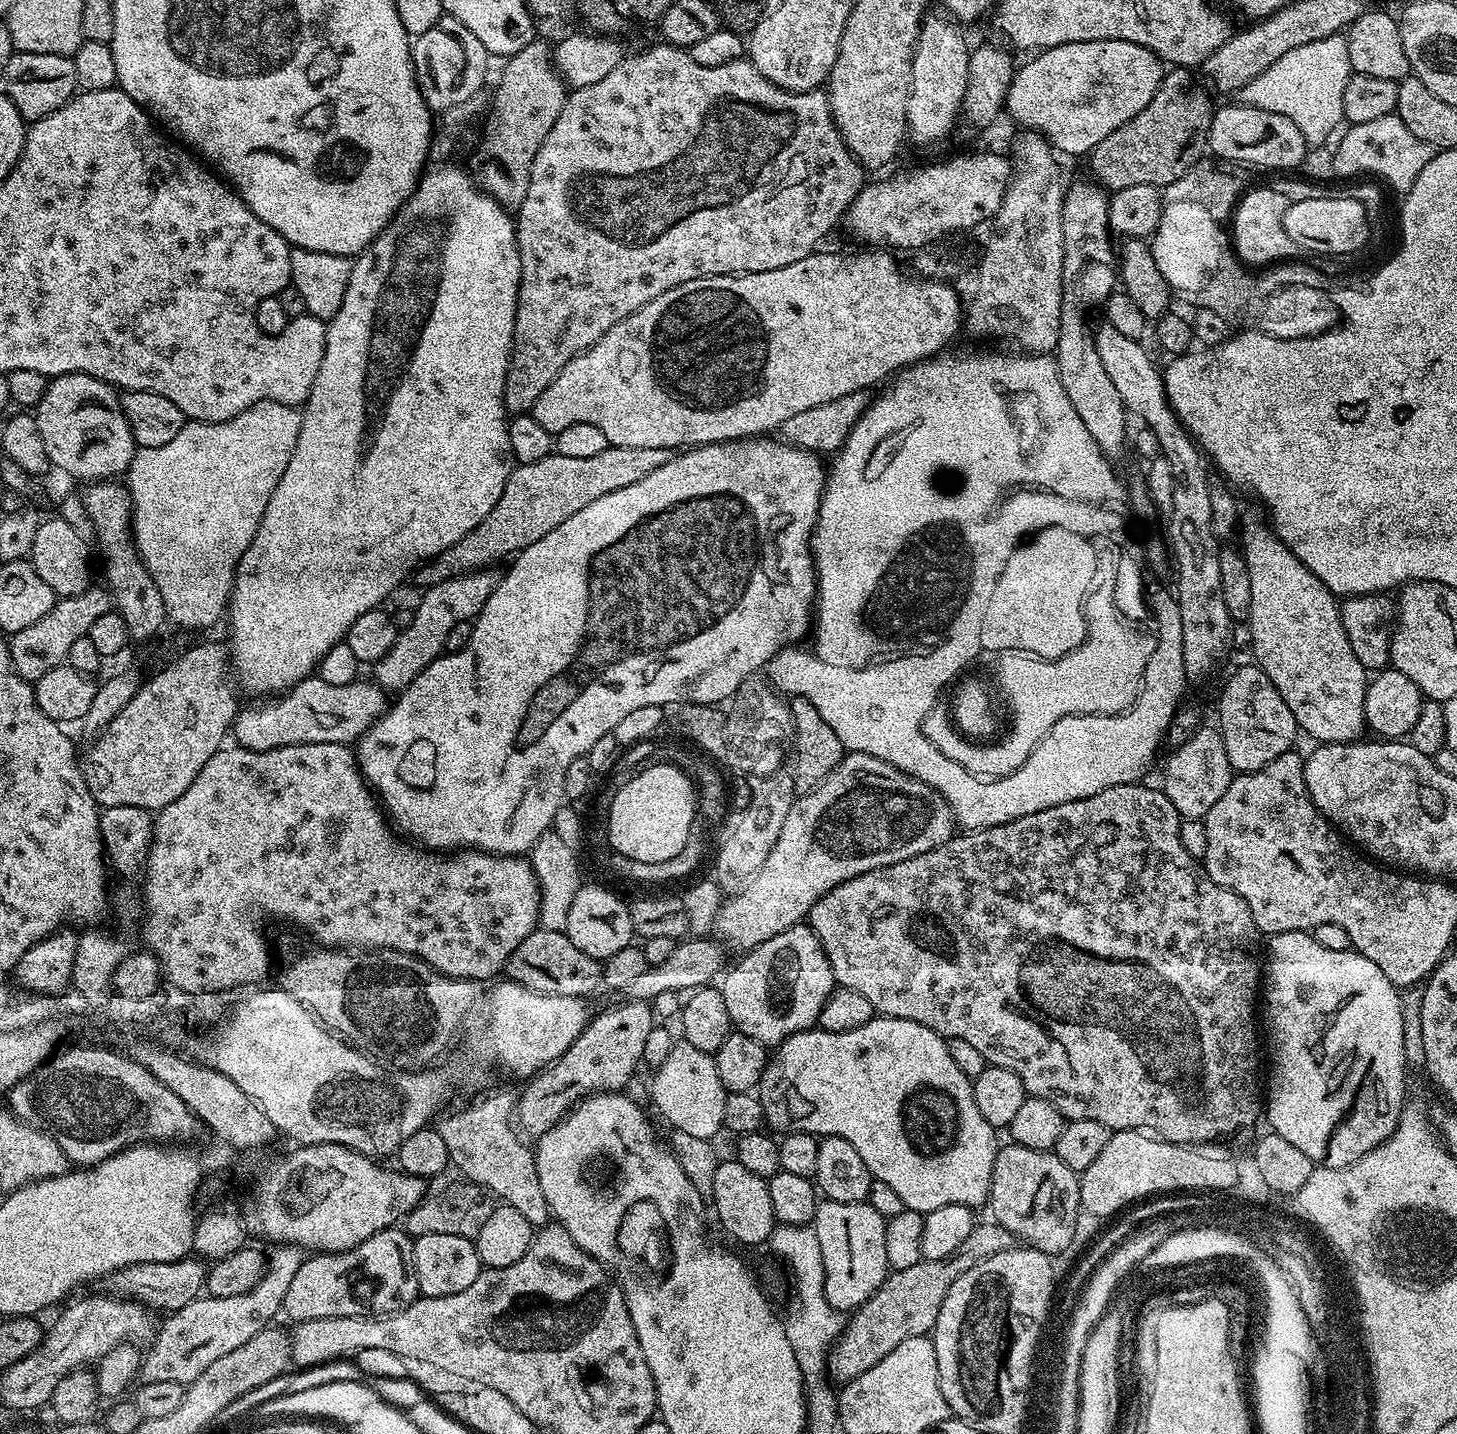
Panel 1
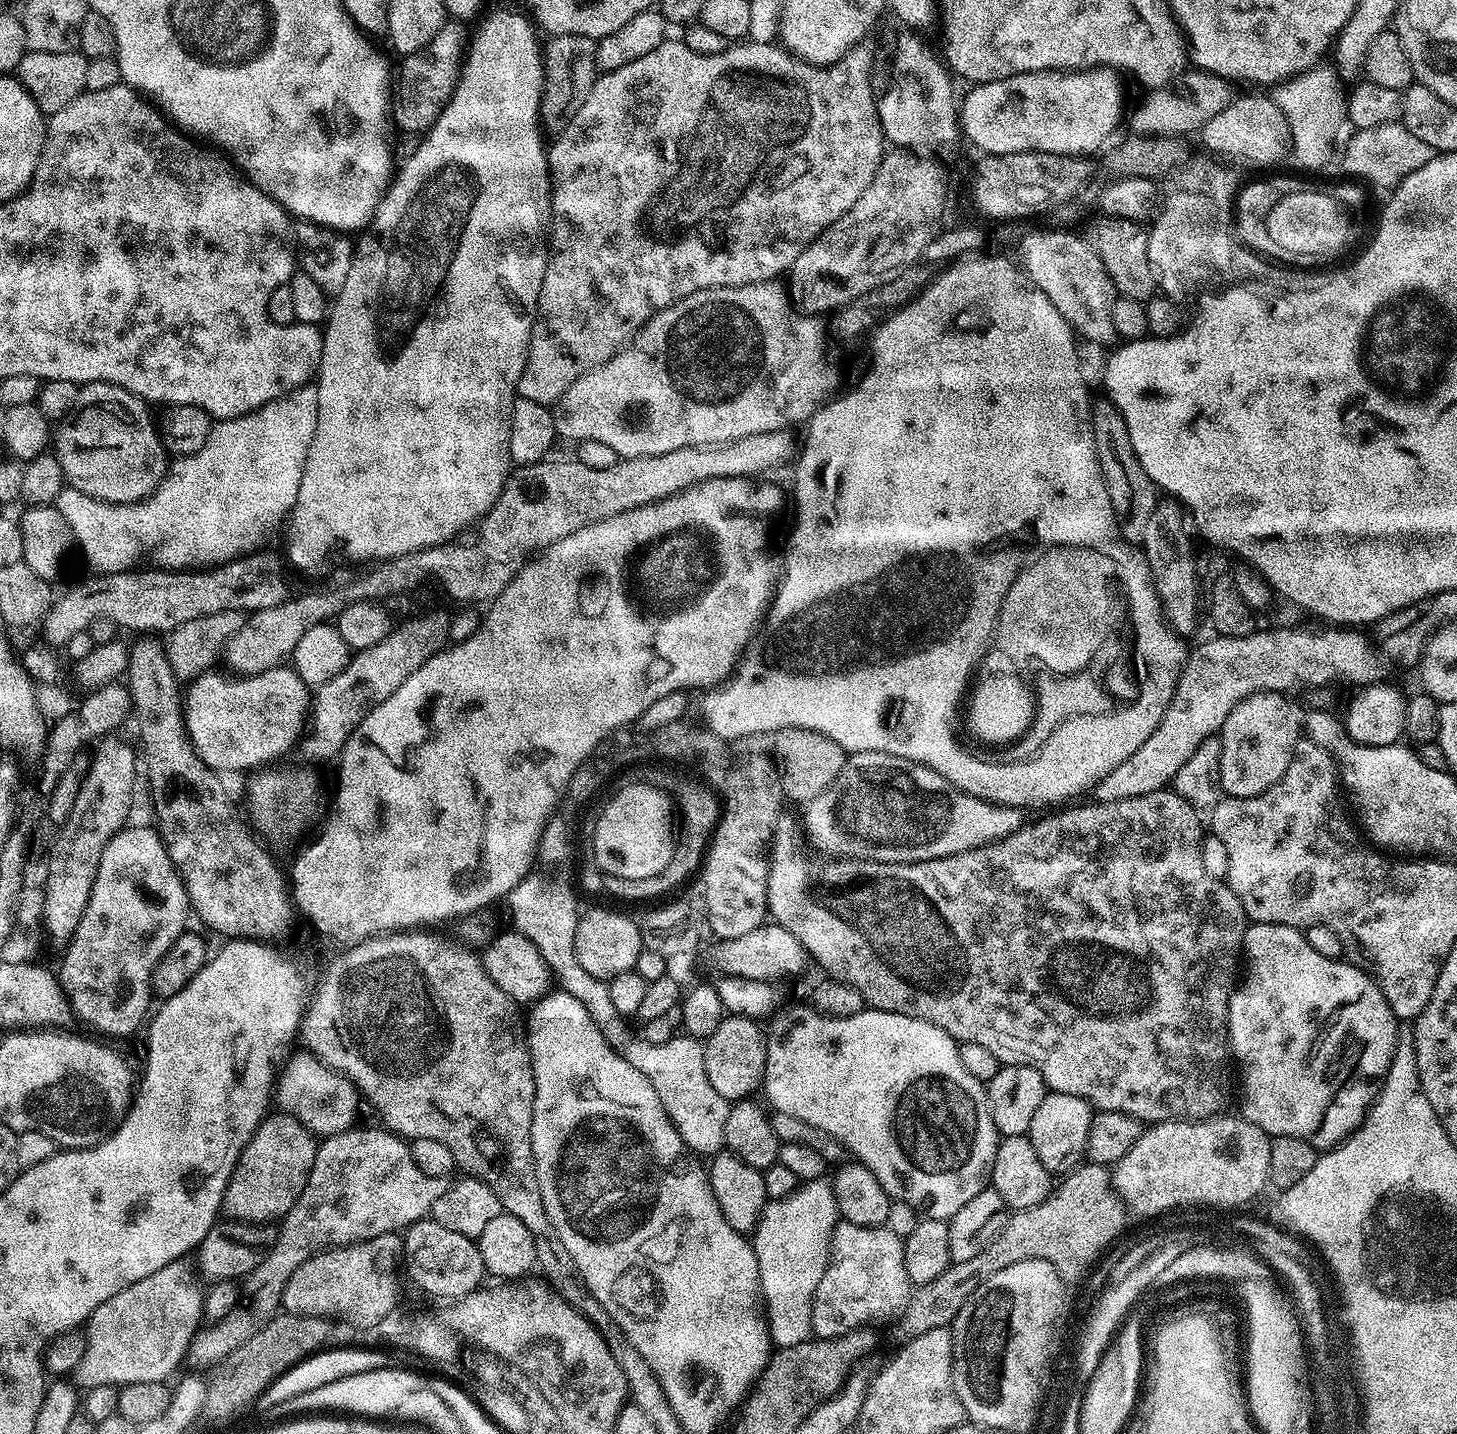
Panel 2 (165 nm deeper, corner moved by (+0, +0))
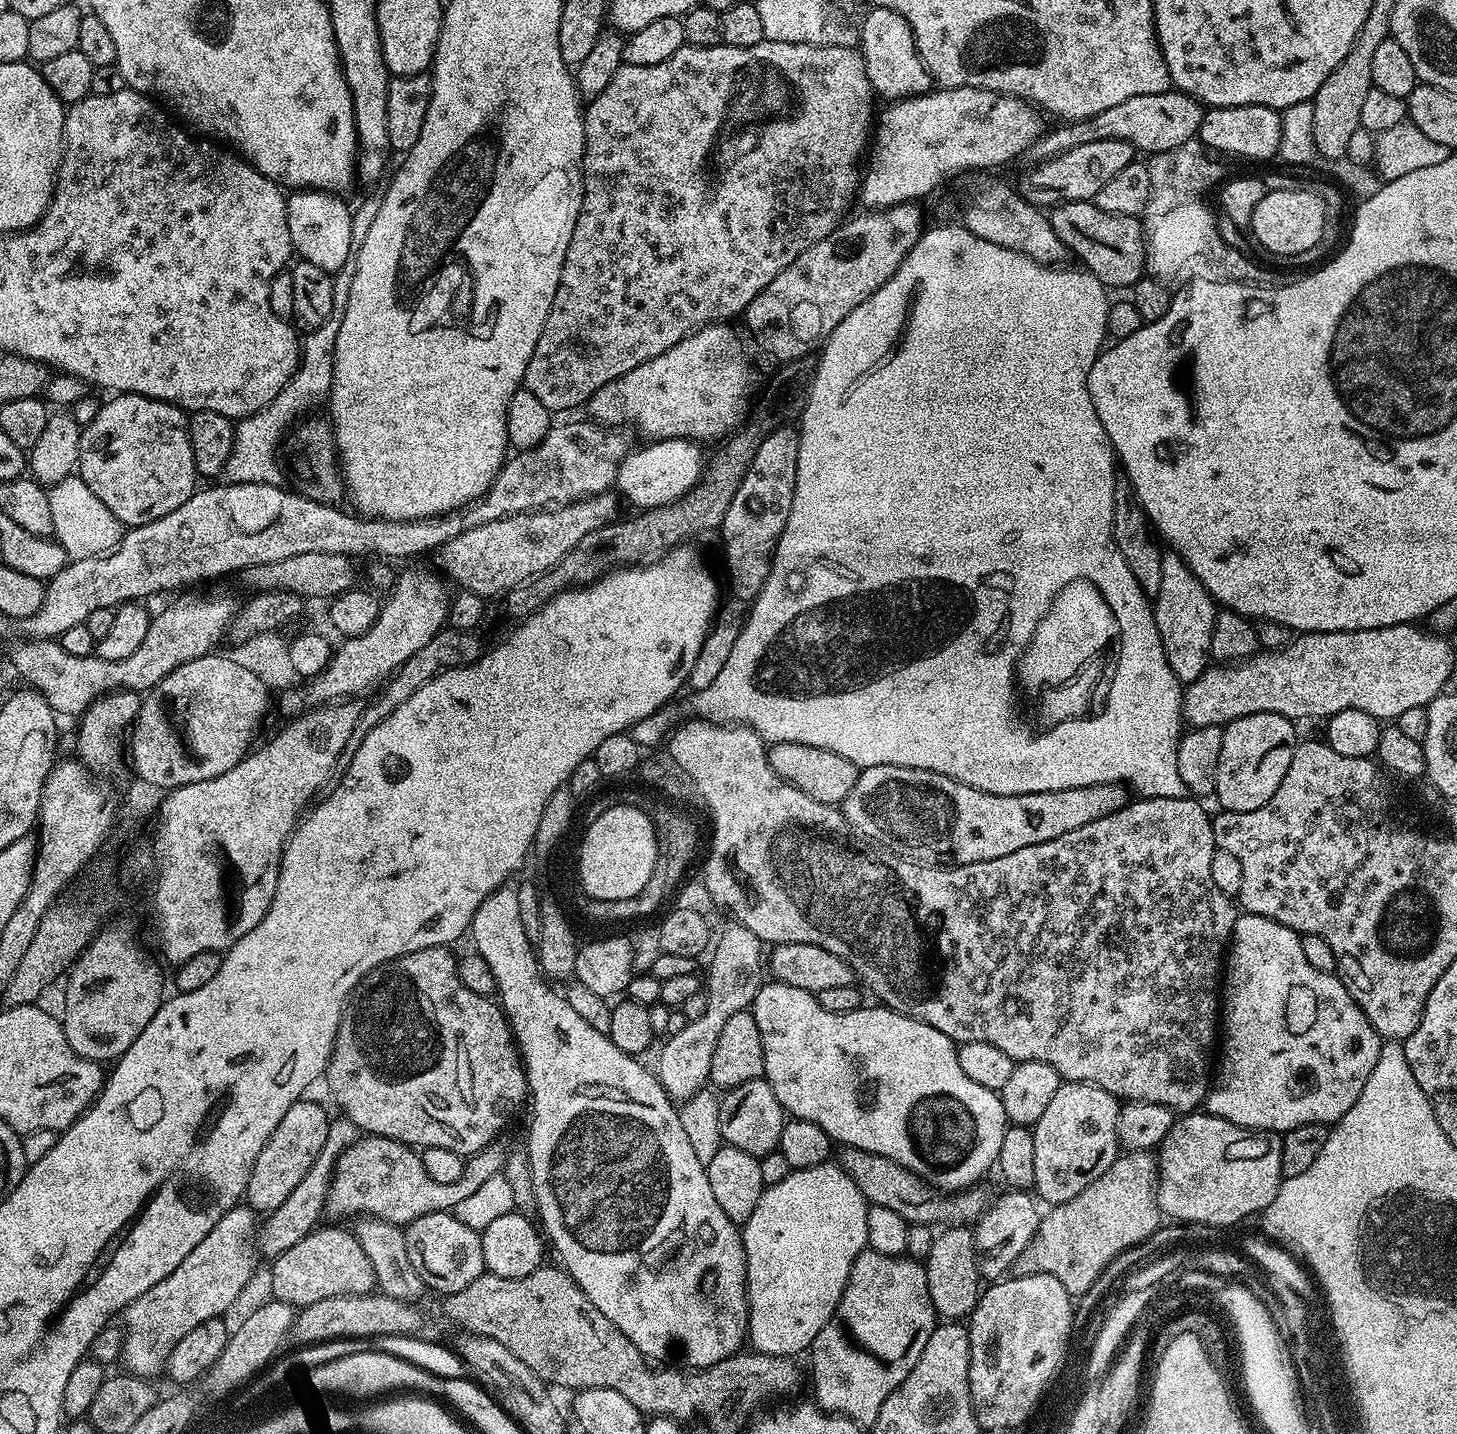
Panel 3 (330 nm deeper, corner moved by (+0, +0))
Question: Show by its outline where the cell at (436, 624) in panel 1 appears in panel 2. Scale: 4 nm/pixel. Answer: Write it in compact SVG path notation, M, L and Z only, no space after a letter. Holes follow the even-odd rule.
M428 612L425 616L416 616L413 620L408 620L405 624L397 623L392 632L378 646L370 646L366 650L356 652L349 659L348 664L330 682L319 685L314 692L314 711L310 716L310 727L302 740L304 752L312 760L328 760L339 757L340 751L344 749L344 743L350 738L352 729L374 710L418 666L430 662L434 654L438 654L442 649L449 647L450 641L450 616L444 612Z

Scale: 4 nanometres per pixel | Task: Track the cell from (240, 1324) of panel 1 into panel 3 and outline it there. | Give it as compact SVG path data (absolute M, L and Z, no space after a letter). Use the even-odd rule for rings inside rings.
M364 1134L344 1151L332 1173L328 1187L327 1215L377 1216L391 1224L407 1226L413 1220L435 1212L452 1212L470 1194L475 1194L487 1180L505 1171L510 1148L501 1142L487 1144L464 1162L462 1175L455 1182L434 1182L422 1166L420 1152L415 1147L385 1136Z

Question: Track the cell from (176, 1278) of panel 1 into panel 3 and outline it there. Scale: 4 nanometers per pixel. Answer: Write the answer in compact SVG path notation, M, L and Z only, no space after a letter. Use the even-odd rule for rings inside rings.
M341 1118L341 1120L333 1119L328 1125L328 1133L326 1134L326 1146L322 1146L322 1154L318 1154L318 1158L314 1162L314 1166L310 1166L310 1170L306 1170L306 1178L302 1178L302 1182L298 1182L298 1187L290 1193L290 1198L286 1198L286 1202L282 1206L278 1206L267 1217L268 1220L263 1221L262 1236L264 1232L264 1241L259 1241L258 1248L261 1253L264 1252L268 1258L275 1258L282 1255L286 1250L290 1250L290 1246L294 1246L294 1242L302 1242L302 1238L306 1238L306 1234L310 1234L321 1223L320 1215L323 1217L326 1212L328 1202L328 1187L332 1181L332 1173L336 1171L336 1163L341 1154L347 1150L358 1138L358 1129L353 1120Z

